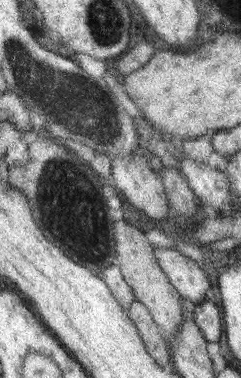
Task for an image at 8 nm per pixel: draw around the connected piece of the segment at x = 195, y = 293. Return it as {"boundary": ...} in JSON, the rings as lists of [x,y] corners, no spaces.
{"boundary":[[[156,248],[156,256],[164,272],[168,272],[172,284],[176,286],[180,298],[188,304],[200,304],[206,296],[206,290],[210,290],[210,282],[202,274],[202,266],[198,262],[182,256],[174,248]]]}

